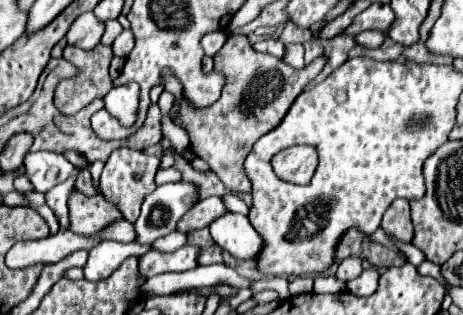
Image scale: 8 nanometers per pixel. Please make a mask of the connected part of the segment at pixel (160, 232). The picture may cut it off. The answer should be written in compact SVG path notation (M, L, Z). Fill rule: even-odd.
M175 182L175 184L165 184L165 186L157 186L155 192L151 192L143 206L141 206L141 214L135 222L135 232L137 232L137 238L135 242L137 244L151 244L155 242L157 238L163 238L167 234L171 234L179 222L179 218L197 202L197 190L193 184L189 182Z

